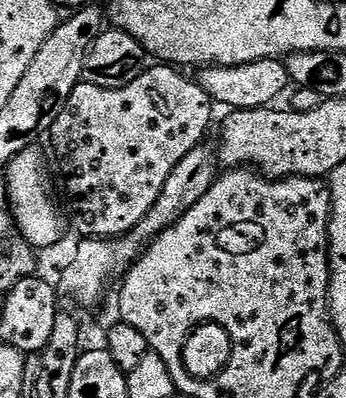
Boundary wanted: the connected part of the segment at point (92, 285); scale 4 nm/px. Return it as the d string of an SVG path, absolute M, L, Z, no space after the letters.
M208 145L196 147L178 165L174 165L174 173L170 173L170 181L162 185L162 193L158 201L154 201L154 209L134 230L128 234L120 236L118 239L85 239L79 240L80 244L76 247L76 252L72 255L72 260L64 267L64 272L60 275L58 287L61 292L64 291L76 303L81 303L84 307L92 307L100 299L100 294L104 291L104 282L111 275L119 276L127 272L129 266L136 262L142 254L142 245L147 245L160 235L167 227L172 227L181 217L187 213L216 182L218 178L218 155L215 150L212 151Z

